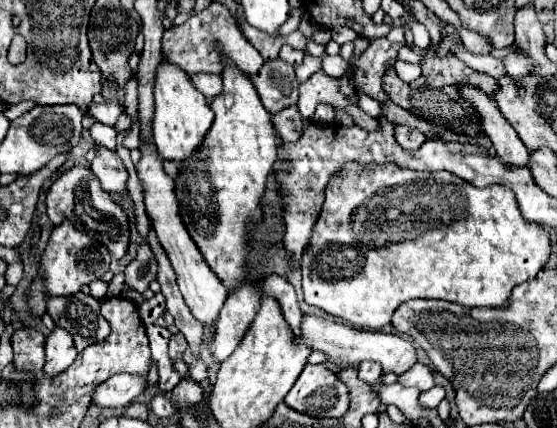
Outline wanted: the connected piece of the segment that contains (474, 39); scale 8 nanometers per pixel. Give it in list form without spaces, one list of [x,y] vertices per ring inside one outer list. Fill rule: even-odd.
[[[458,27],[460,35],[462,35],[462,43],[466,43],[466,49],[474,51],[474,53],[482,53],[488,55],[492,51],[490,43],[486,43],[486,39],[478,39],[478,35],[470,35],[470,31],[462,31],[462,27]]]

